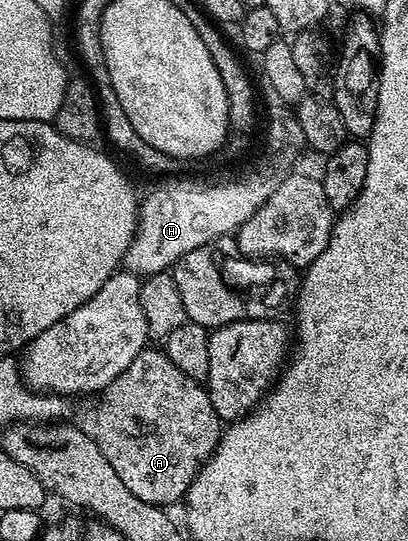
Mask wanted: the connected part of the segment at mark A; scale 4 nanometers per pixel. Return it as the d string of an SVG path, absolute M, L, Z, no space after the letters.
M153 346L143 348L132 366L124 370L108 387L100 393L102 401L98 404L98 432L96 439L104 458L108 458L112 470L120 474L124 486L140 498L159 506L171 506L183 499L192 486L196 474L214 453L214 447L223 434L224 424L212 406L209 391L199 381L188 378L165 354Z

